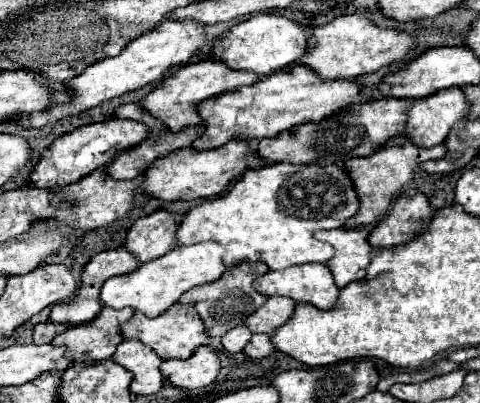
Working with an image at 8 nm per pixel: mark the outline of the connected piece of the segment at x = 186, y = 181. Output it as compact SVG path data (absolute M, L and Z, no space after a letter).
M246 140L228 142L214 150L196 152L192 148L182 148L178 152L166 154L166 158L160 158L150 170L144 174L142 192L152 198L176 202L176 200L198 200L198 198L212 198L228 188L228 184L240 176L246 168L262 168L264 160L258 158L258 154L250 148Z

